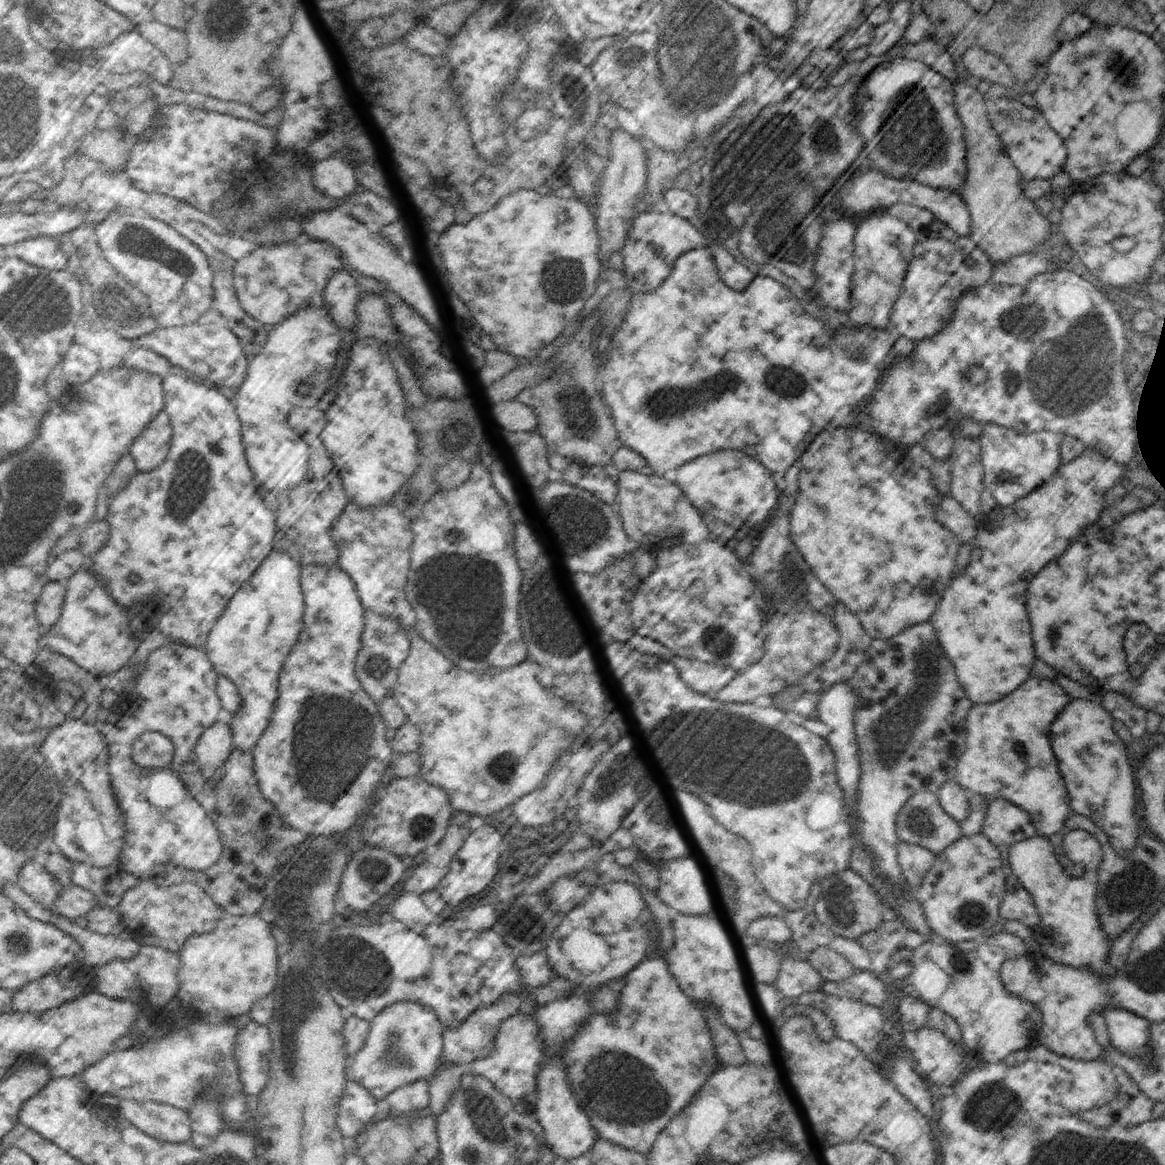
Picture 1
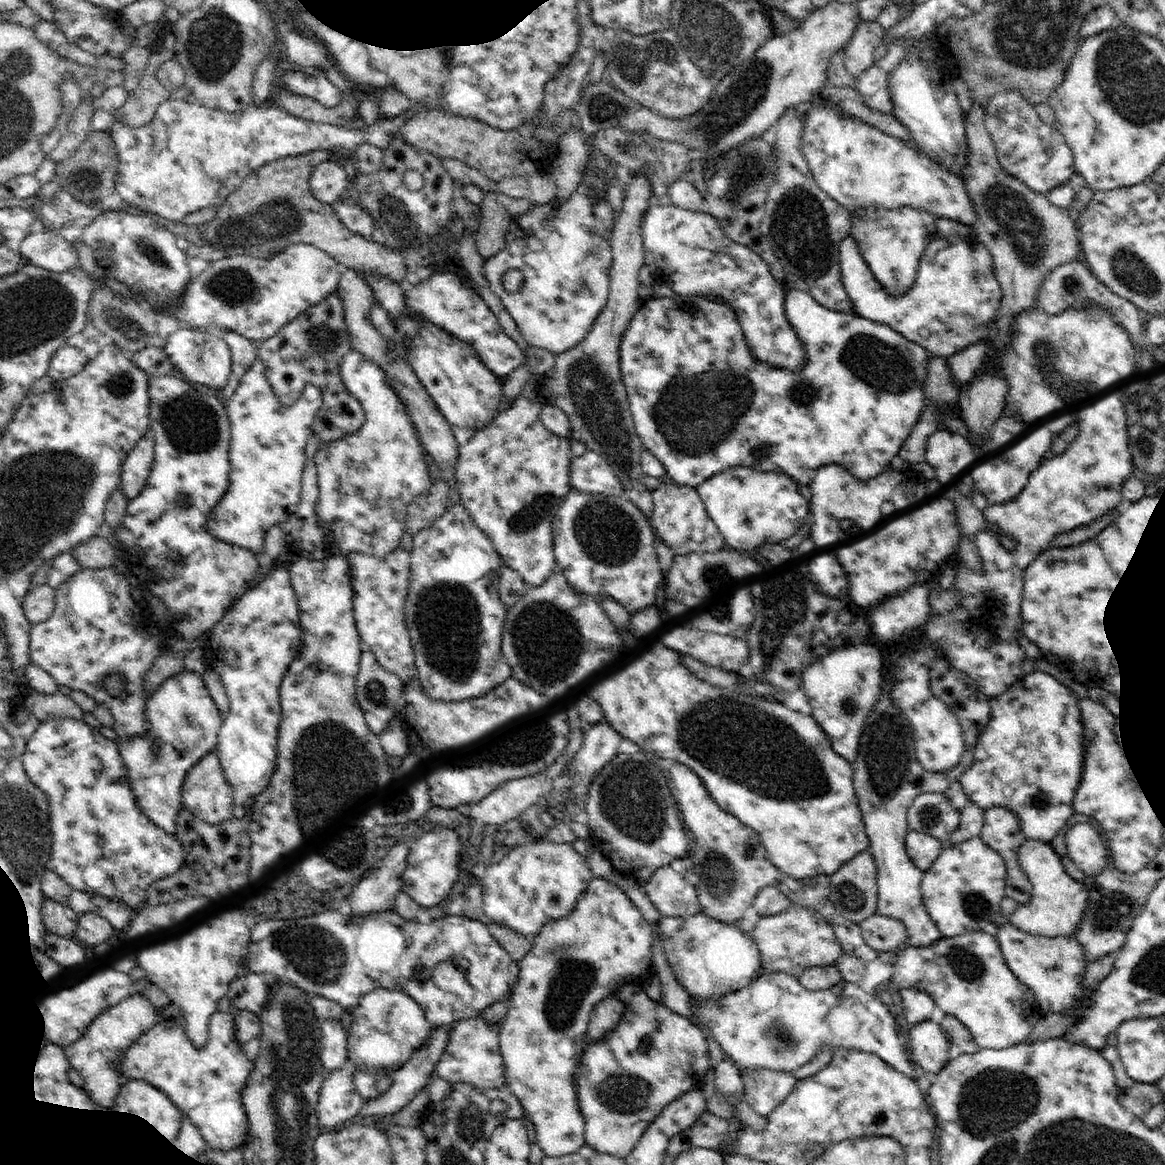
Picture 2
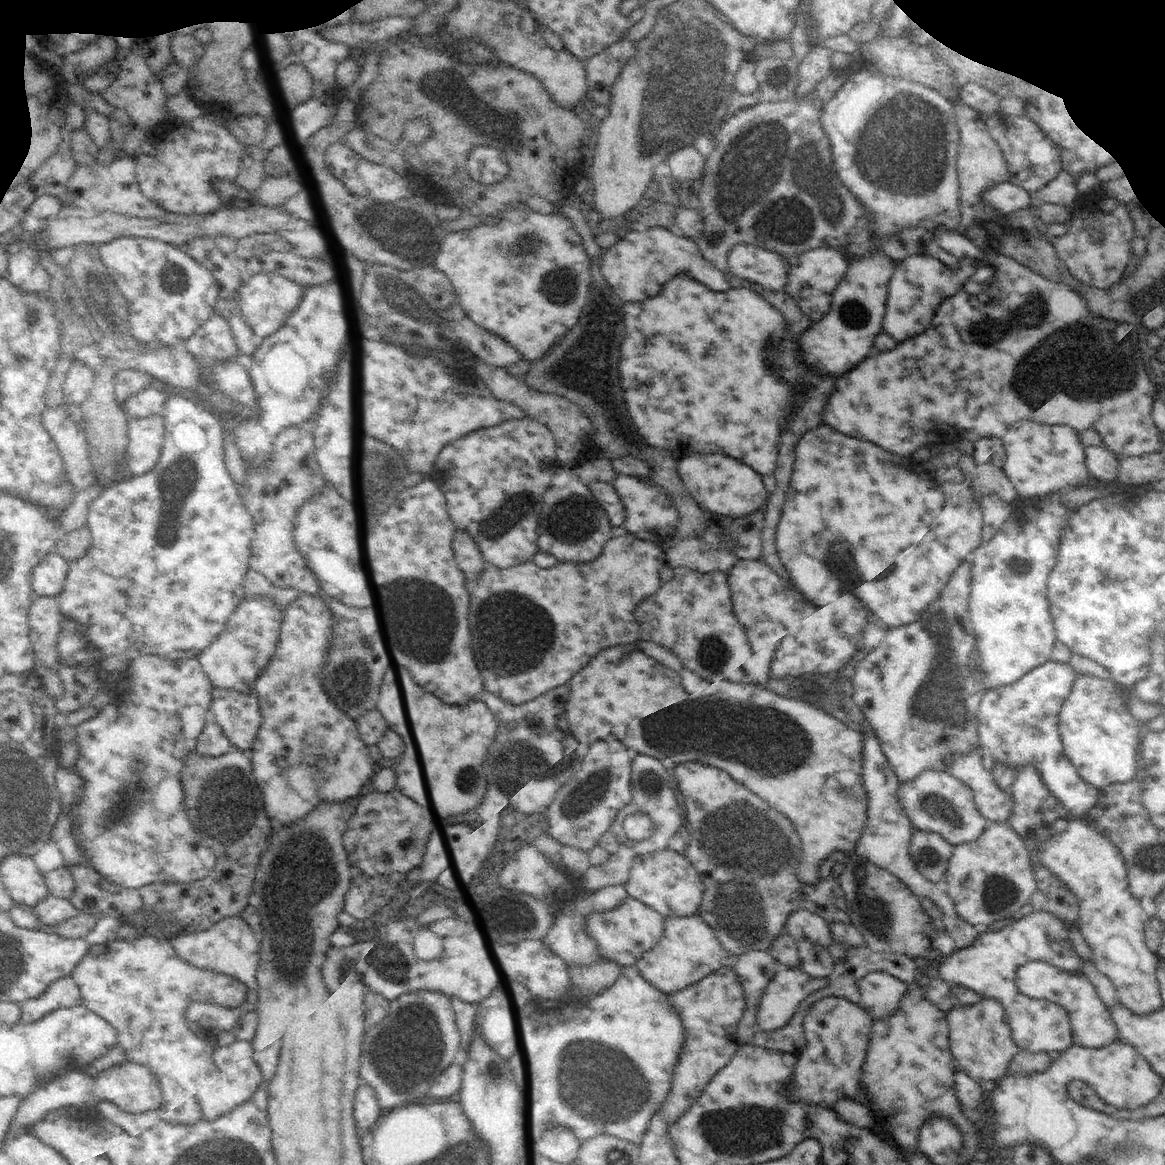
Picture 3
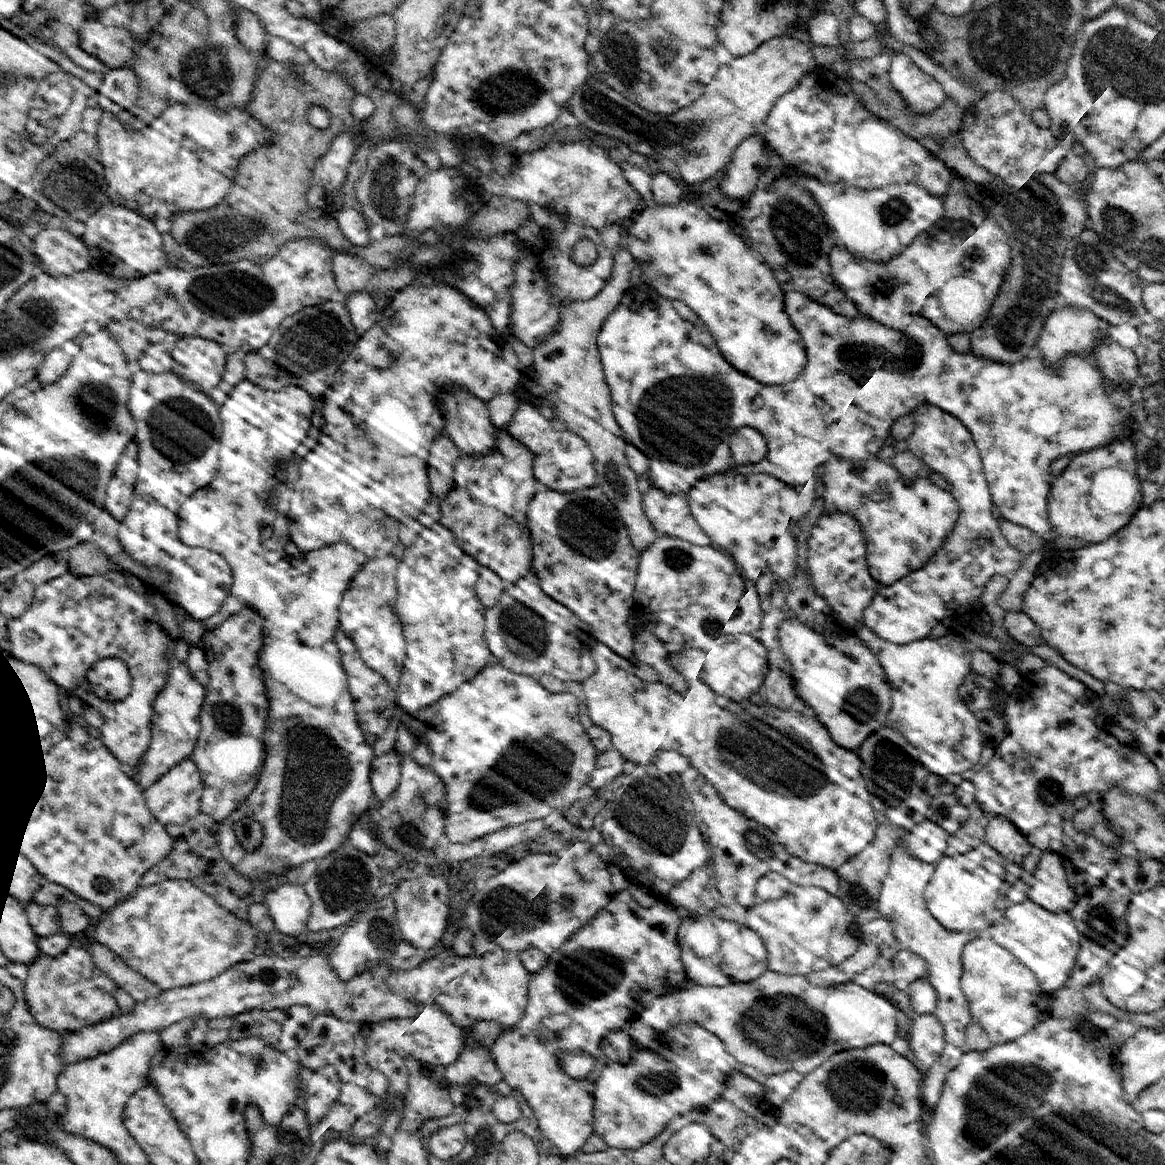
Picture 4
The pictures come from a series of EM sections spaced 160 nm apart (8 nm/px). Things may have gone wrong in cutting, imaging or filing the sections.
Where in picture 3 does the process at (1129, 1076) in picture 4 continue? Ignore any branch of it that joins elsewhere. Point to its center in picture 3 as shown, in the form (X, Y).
(1112, 920)

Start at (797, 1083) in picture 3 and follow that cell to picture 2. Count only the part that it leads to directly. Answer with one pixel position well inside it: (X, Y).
(857, 1095)

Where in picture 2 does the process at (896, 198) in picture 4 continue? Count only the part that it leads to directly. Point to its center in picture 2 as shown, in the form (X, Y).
(892, 243)

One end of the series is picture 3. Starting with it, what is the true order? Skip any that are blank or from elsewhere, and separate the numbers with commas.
3, 1, 2, 4

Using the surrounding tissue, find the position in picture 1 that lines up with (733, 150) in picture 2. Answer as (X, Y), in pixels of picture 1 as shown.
(720, 145)

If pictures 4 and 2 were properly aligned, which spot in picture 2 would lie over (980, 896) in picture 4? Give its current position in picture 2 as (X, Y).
(971, 902)

